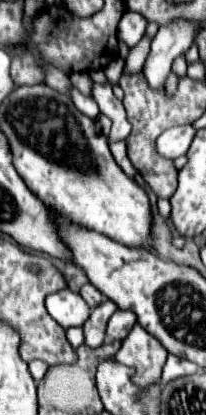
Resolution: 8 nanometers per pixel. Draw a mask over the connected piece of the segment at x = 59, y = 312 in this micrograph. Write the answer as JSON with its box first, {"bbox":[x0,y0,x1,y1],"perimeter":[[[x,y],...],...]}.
{"bbox":[45,288,91,328],"perimeter":[[[69,288],[49,294],[45,304],[51,318],[55,318],[55,322],[59,322],[63,328],[83,326],[91,314],[87,302],[77,292],[71,292]]]}

